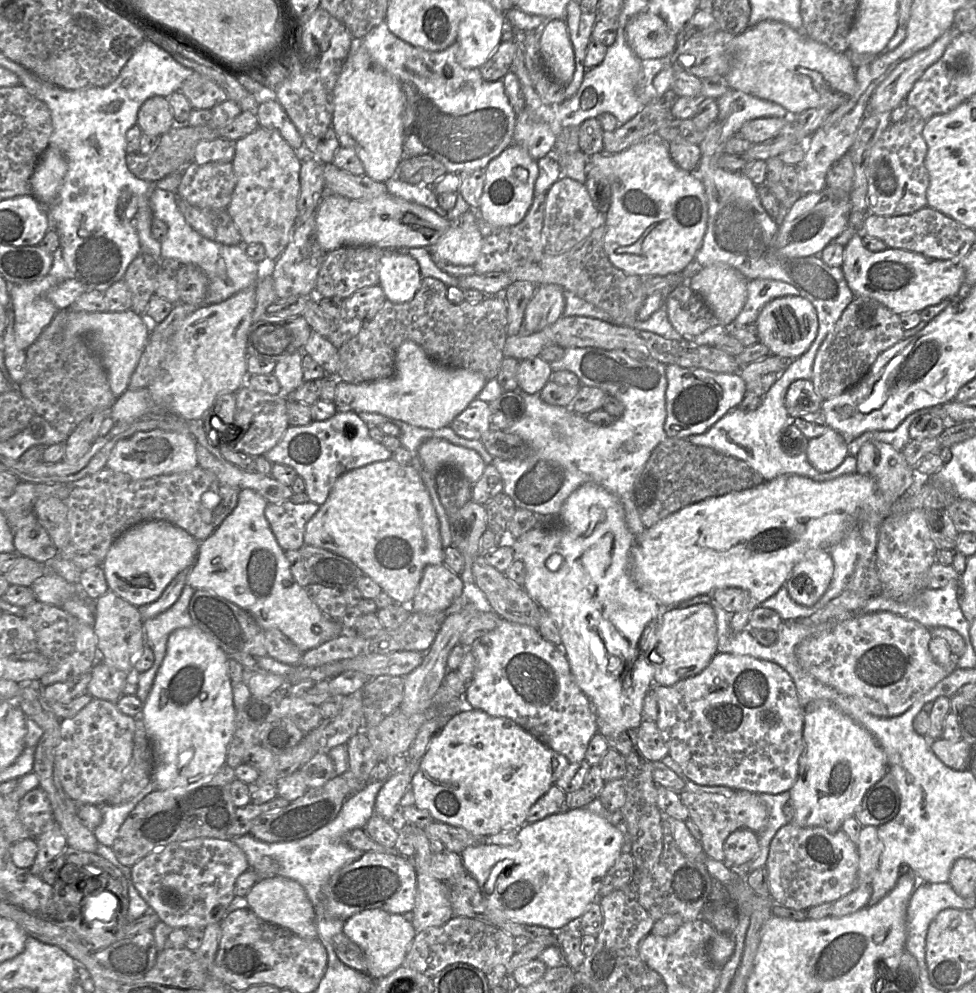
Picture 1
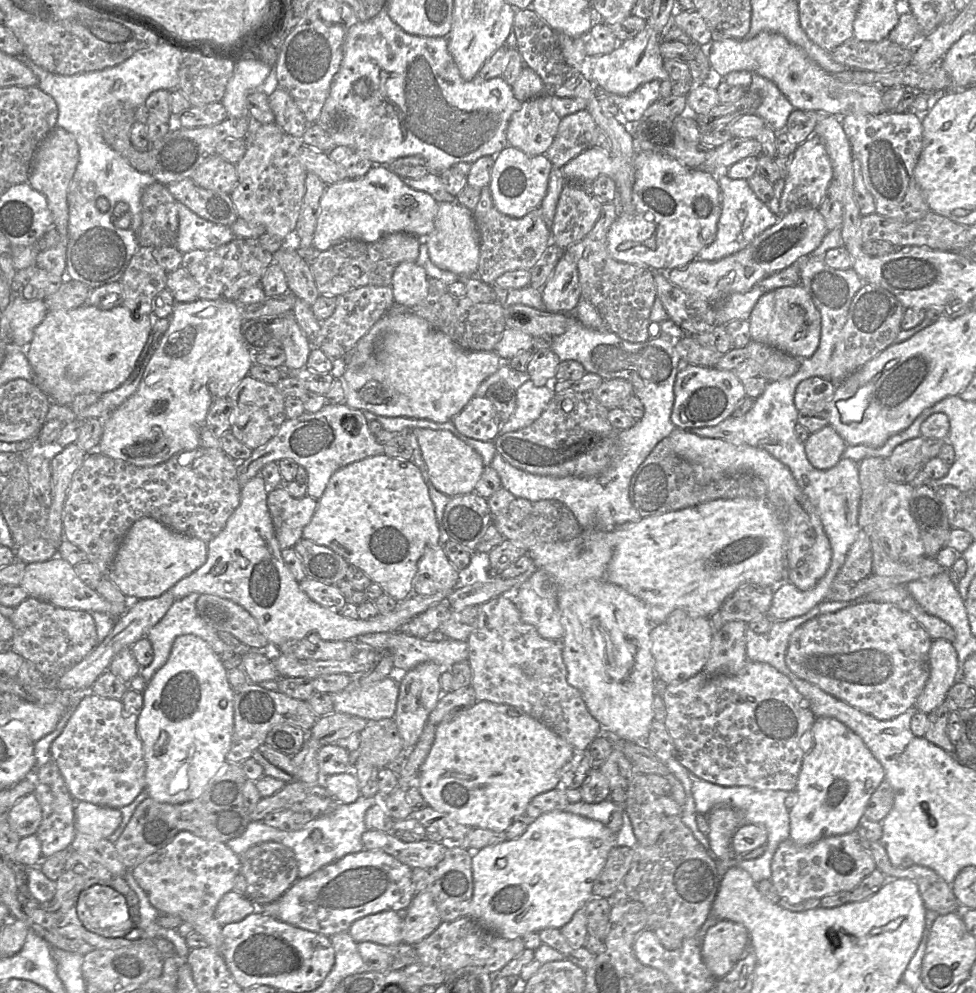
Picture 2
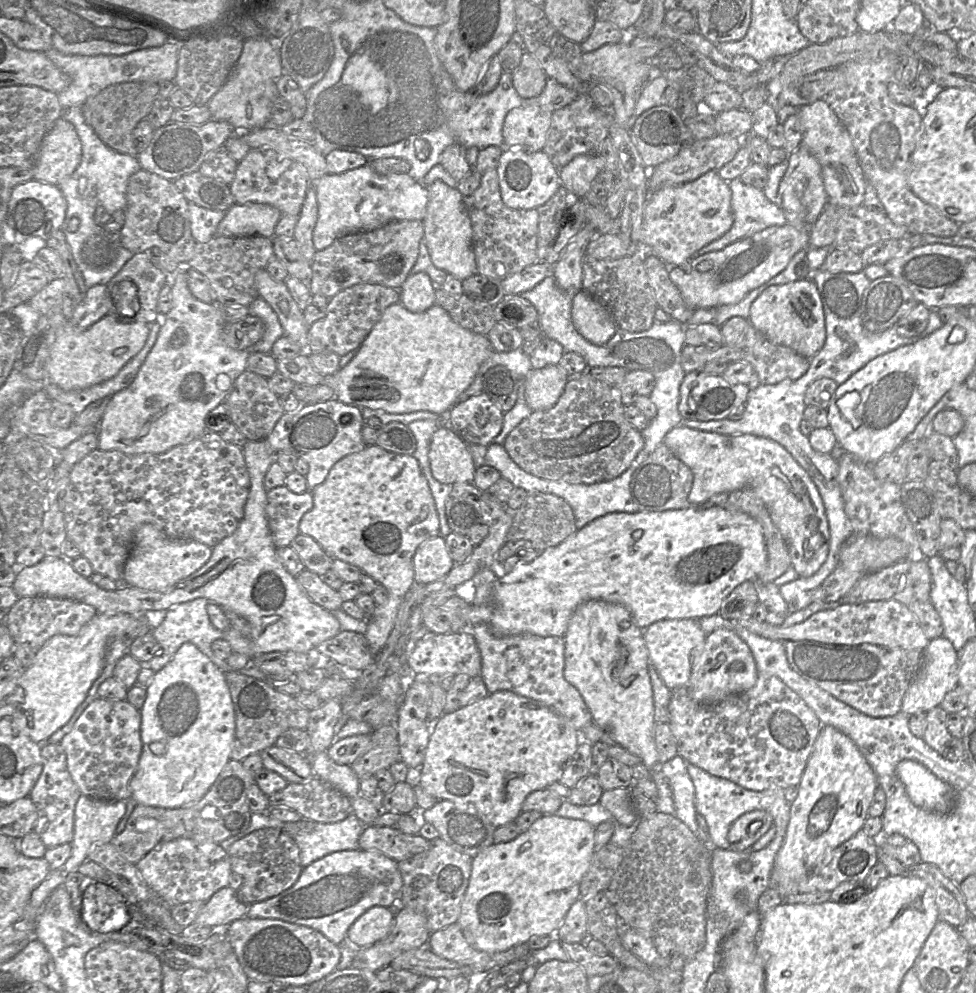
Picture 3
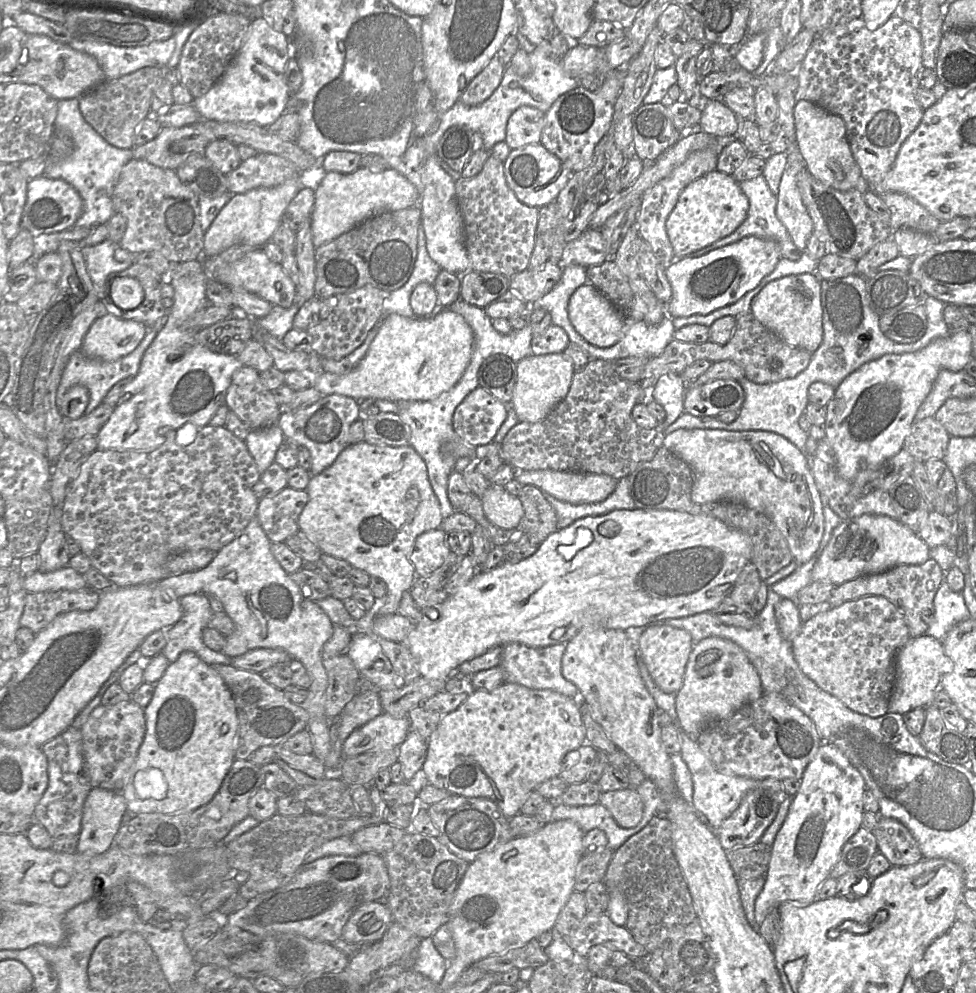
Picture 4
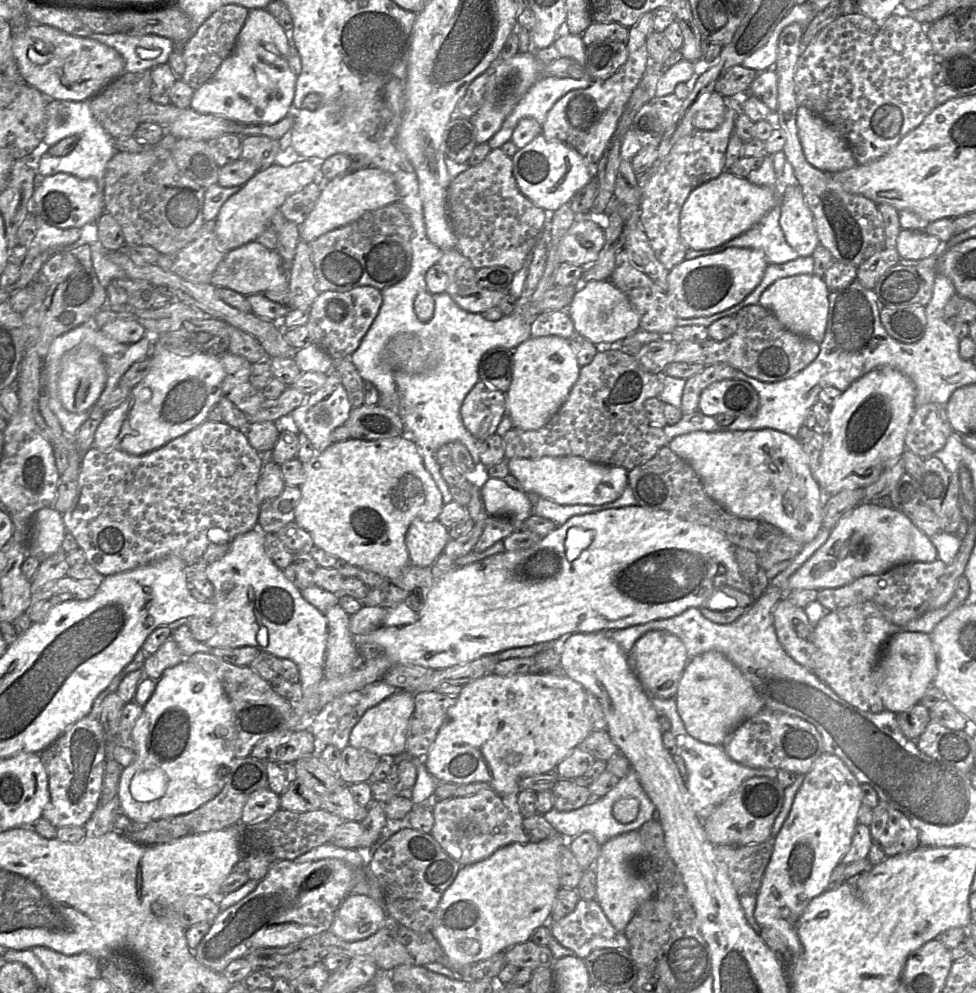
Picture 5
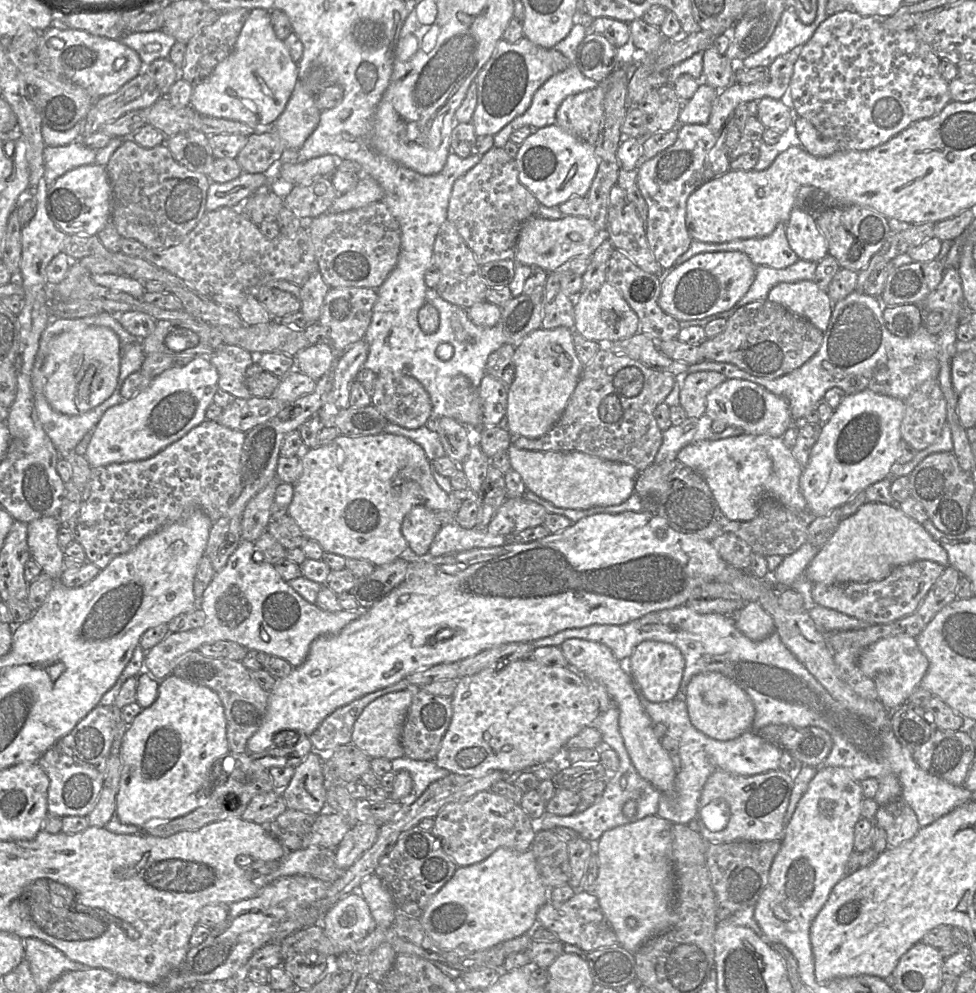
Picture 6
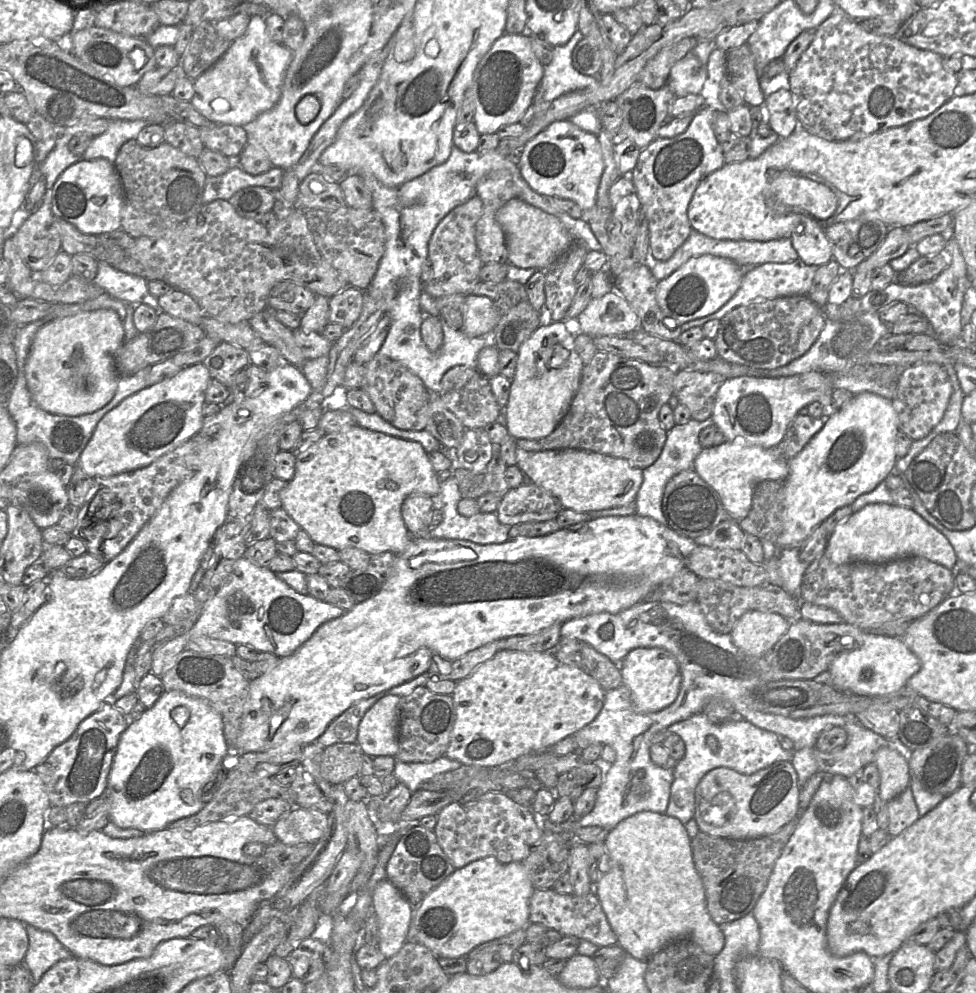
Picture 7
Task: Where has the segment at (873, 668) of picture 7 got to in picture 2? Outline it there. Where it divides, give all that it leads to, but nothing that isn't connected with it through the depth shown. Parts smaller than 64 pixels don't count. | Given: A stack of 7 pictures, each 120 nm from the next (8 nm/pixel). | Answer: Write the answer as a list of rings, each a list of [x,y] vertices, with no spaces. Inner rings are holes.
[[[945,639],[932,640],[929,665],[929,678],[914,705],[927,715],[944,702],[949,689],[960,677],[960,664],[953,644]]]

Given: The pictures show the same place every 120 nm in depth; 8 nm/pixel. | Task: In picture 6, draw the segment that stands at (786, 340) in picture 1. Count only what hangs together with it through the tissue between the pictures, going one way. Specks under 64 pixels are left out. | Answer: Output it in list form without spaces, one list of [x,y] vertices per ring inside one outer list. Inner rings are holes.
[[[813,280],[779,283],[770,289],[767,301],[806,318],[822,332],[828,327],[833,303],[827,292],[821,290]]]

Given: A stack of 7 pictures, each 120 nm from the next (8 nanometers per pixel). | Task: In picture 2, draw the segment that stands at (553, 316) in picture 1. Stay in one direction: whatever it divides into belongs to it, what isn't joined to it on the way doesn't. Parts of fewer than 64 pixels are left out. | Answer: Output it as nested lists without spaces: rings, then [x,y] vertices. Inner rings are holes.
[[[565,252],[542,288],[545,310],[551,313],[574,313],[581,299],[579,273],[573,257]]]

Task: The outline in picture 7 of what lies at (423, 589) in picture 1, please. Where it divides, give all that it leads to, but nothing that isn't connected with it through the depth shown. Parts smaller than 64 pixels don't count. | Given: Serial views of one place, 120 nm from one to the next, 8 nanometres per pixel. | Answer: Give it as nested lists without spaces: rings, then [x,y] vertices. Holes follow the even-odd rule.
[[[412,493],[403,501],[402,517],[413,539],[422,539],[429,536],[433,508],[434,497],[421,493]]]

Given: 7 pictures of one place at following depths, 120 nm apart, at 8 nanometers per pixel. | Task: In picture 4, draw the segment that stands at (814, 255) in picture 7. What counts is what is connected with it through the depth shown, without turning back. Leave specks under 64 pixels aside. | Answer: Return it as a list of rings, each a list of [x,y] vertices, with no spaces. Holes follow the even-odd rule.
[[[788,164],[780,181],[777,199],[777,218],[787,229],[793,243],[801,251],[806,250],[807,242],[813,234],[814,223],[803,203],[795,168],[788,167]]]

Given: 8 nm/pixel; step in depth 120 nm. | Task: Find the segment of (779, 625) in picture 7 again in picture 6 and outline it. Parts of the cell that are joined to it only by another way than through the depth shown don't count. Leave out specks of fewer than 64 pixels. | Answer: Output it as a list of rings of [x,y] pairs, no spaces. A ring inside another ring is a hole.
[[[747,602],[736,614],[738,630],[754,641],[765,639],[775,631],[773,618],[757,602]]]

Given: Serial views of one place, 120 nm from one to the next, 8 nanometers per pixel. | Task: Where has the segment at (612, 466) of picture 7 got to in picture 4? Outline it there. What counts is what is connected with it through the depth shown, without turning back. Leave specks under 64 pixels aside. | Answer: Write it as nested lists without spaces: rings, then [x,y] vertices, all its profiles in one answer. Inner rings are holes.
[[[514,469],[514,478],[523,486],[537,486],[569,503],[601,502],[615,490],[618,482],[605,474],[554,470]]]

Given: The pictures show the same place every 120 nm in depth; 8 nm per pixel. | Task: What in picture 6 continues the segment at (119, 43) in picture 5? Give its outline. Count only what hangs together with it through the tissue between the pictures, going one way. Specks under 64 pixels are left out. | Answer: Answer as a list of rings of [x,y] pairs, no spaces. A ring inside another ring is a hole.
[[[154,30],[149,32],[125,33],[120,42],[136,51],[144,66],[151,64],[154,60],[166,58],[176,39],[164,31]]]

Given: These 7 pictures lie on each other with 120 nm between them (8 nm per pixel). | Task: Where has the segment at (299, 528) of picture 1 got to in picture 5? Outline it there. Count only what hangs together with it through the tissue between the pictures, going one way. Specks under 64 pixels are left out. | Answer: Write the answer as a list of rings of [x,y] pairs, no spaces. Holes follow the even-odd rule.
[[[285,485],[281,494],[259,511],[258,528],[264,534],[274,533],[295,520],[295,511],[301,498],[300,487]]]

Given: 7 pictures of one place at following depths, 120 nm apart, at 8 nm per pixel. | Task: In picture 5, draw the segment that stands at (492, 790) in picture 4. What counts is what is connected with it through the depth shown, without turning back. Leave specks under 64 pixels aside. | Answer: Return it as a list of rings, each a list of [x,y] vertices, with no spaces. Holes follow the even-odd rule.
[[[486,674],[462,686],[456,703],[447,710],[436,739],[423,760],[425,766],[440,782],[459,785],[484,782],[508,802],[513,802],[521,791],[519,781],[523,777],[554,771],[558,763],[592,731],[584,710],[585,695],[584,687],[565,674]]]

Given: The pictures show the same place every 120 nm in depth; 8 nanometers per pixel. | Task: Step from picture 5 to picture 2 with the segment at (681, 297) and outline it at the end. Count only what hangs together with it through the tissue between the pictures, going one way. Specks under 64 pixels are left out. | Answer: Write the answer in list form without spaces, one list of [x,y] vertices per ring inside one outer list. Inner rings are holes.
[[[798,209],[784,215],[744,249],[715,261],[695,259],[683,268],[672,269],[667,280],[688,293],[714,303],[730,294],[747,292],[762,279],[810,257],[828,232],[818,209]]]

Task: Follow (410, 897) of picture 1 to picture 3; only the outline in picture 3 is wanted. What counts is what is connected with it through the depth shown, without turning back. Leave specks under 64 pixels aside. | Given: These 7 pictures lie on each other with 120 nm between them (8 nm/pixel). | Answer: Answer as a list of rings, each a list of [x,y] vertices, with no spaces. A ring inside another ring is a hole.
[[[345,850],[329,854],[304,867],[296,883],[289,889],[267,900],[250,904],[245,917],[279,919],[303,925],[321,932],[336,945],[346,942],[347,932],[355,920],[373,906],[398,910],[402,896],[403,879],[398,862],[381,852]]]

